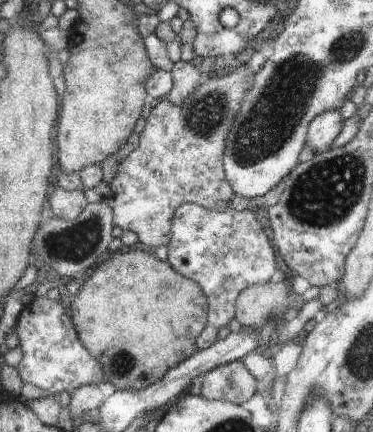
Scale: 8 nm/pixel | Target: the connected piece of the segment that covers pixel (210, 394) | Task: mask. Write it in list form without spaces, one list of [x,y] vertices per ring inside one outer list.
[[[236,360],[210,370],[202,379],[201,396],[207,400],[226,400],[241,405],[259,389],[257,379]]]

